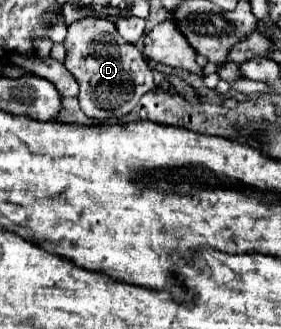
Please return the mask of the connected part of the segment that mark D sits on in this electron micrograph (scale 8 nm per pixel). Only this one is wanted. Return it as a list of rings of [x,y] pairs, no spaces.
[[[86,17],[82,21],[76,21],[72,25],[68,25],[68,35],[64,39],[64,47],[66,47],[66,69],[70,69],[70,73],[74,75],[74,79],[80,85],[80,107],[88,117],[106,121],[106,119],[120,119],[126,113],[130,113],[136,103],[140,101],[140,97],[146,91],[154,89],[154,79],[152,79],[152,71],[146,63],[146,59],[142,57],[140,49],[136,45],[126,43],[118,31],[116,25],[108,19],[100,19],[100,17]]]

